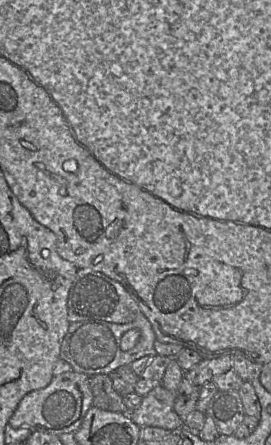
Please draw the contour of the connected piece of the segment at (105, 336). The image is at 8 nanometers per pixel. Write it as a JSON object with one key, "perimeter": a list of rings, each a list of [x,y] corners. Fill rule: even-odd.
{"perimeter":[[[140,312],[139,316],[130,323],[111,323],[107,321],[79,321],[70,323],[68,331],[64,336],[61,348],[60,359],[68,362],[73,371],[88,376],[96,374],[110,374],[117,368],[130,365],[143,356],[154,356],[156,351],[154,343],[156,336],[151,323],[146,316]],[[130,329],[139,329],[140,339],[135,347],[123,351],[120,346],[121,338]]]}

